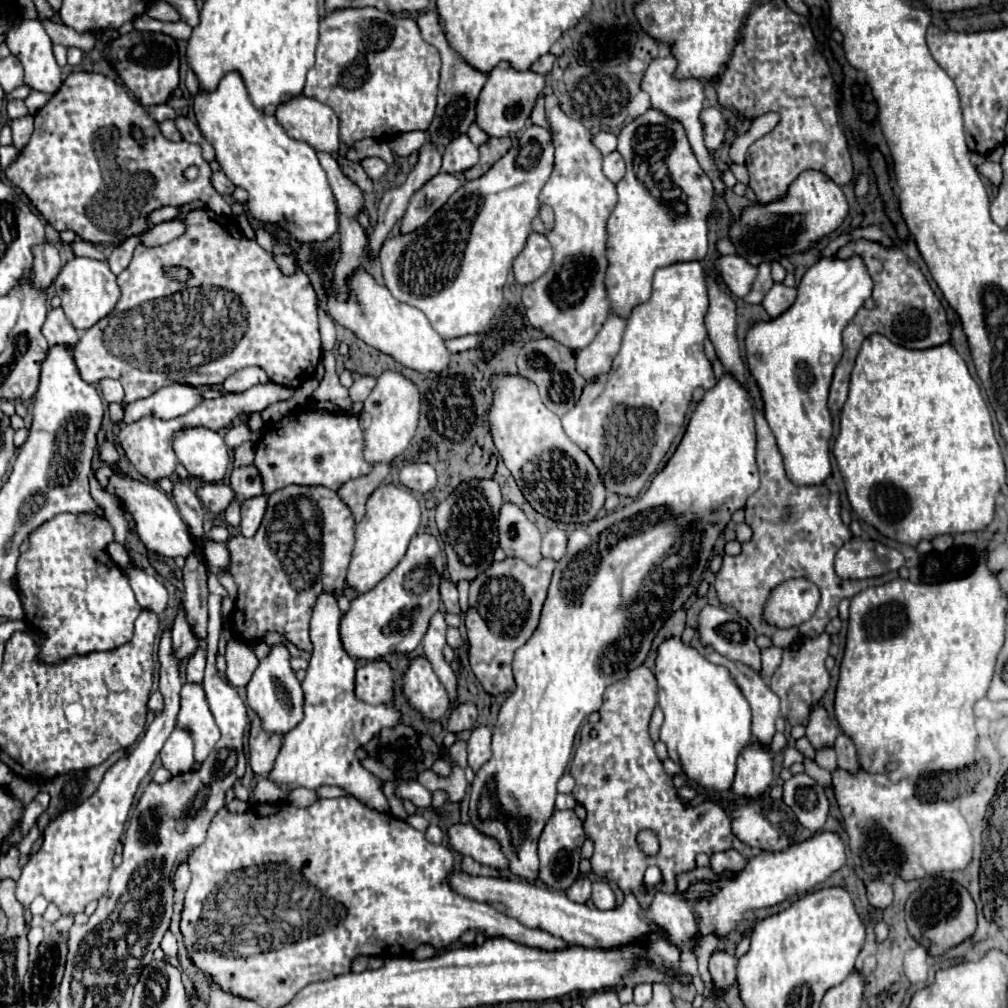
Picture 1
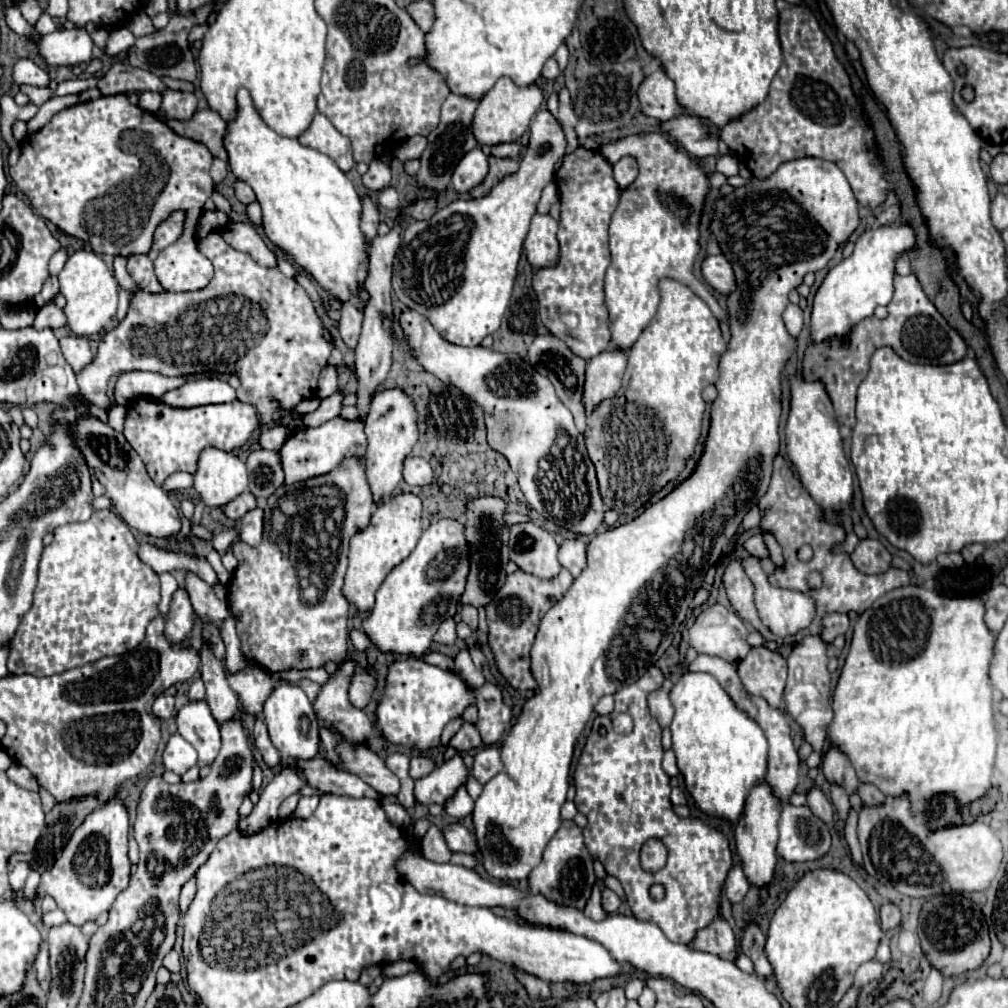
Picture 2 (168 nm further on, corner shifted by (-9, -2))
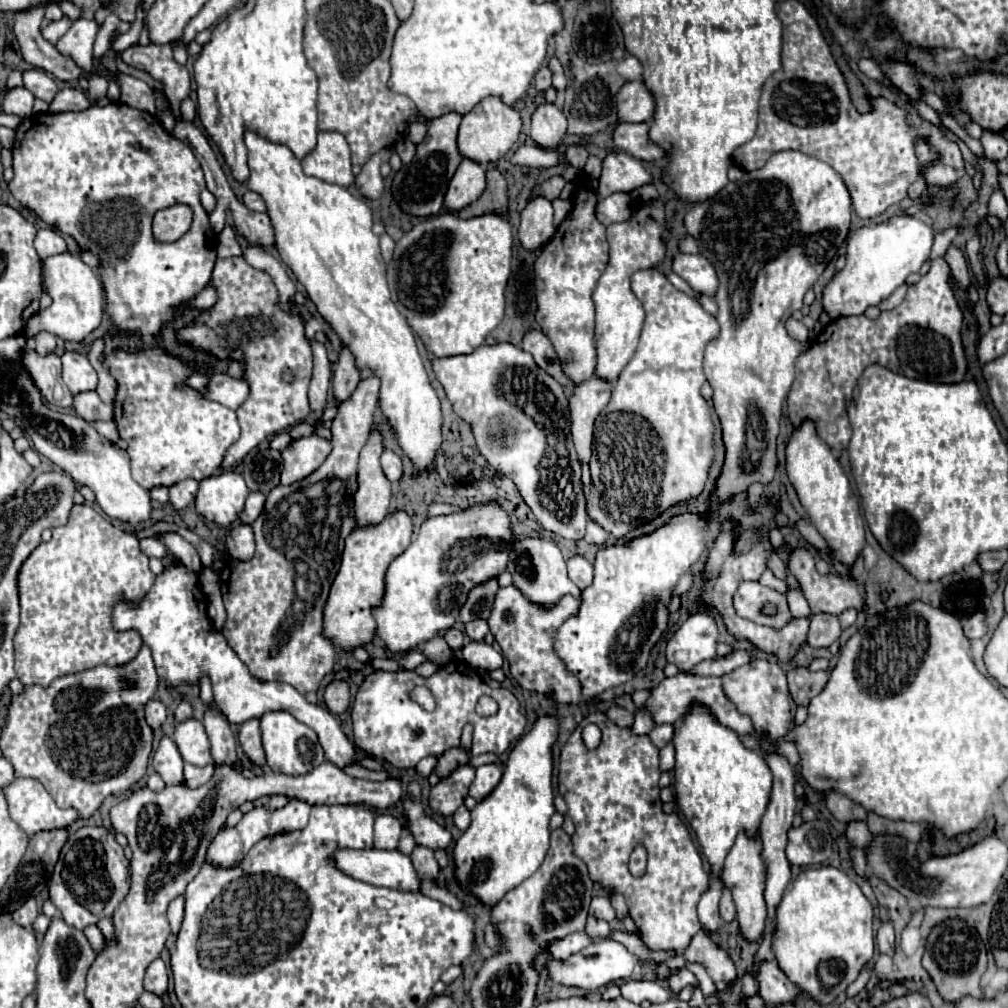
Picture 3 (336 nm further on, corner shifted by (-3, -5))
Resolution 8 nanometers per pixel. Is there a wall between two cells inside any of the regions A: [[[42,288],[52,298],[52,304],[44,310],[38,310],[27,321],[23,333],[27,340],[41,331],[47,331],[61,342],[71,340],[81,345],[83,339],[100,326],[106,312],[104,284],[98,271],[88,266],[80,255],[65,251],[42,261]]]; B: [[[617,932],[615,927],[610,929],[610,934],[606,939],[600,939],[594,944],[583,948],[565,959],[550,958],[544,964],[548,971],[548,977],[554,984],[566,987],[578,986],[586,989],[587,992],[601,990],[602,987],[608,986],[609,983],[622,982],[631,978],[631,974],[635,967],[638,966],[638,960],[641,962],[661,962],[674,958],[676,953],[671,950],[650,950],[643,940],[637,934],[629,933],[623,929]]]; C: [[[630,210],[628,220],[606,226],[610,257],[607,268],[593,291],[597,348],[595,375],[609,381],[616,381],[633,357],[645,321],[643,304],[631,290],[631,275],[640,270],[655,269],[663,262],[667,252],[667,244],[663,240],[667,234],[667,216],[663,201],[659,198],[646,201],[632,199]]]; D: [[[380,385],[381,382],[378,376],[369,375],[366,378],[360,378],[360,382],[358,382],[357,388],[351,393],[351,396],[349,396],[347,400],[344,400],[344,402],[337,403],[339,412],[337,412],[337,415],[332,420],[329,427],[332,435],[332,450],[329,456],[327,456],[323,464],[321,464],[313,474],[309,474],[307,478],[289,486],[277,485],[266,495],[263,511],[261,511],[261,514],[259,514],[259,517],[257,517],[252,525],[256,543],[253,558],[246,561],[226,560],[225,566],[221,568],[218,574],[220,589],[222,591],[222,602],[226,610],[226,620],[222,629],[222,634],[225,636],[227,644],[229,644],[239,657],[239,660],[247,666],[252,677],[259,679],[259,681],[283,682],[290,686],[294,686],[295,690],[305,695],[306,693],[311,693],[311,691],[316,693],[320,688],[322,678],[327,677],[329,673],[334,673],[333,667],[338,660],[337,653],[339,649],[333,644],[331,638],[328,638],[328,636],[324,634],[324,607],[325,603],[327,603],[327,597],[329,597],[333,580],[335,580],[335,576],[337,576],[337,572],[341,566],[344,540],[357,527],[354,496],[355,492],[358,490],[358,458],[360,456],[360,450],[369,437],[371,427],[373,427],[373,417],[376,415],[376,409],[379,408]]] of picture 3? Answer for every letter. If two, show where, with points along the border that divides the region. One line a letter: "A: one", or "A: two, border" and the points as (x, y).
A: one
B: two, border (606, 939), (618, 941), (638, 959)
C: one
D: one

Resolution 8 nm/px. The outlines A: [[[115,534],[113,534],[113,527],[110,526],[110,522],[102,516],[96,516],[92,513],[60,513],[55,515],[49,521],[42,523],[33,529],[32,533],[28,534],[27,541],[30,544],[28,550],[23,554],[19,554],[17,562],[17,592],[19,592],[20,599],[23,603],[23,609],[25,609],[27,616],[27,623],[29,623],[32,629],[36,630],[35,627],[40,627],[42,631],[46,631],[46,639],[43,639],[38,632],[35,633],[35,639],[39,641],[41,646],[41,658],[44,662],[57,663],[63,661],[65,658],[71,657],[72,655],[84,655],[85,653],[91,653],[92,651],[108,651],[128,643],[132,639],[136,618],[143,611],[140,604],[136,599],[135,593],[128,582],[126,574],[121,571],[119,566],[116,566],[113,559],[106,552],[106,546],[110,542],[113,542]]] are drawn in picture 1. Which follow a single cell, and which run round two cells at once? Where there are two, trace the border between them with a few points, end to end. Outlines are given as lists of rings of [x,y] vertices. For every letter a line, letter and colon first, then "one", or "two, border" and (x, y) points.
A: one

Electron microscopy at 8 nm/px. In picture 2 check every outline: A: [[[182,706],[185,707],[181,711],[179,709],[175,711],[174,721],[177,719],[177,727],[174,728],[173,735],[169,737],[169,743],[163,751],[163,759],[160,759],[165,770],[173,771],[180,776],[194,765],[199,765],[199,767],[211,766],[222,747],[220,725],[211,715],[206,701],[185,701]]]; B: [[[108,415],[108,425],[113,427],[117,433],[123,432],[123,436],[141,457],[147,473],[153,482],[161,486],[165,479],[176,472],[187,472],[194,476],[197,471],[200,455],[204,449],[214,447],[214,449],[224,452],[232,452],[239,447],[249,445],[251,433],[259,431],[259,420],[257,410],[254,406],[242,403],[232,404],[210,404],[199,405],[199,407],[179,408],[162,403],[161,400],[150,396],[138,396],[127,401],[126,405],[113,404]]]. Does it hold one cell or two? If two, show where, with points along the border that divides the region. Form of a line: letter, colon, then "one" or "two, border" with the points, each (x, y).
A: two, border (175, 731), (194, 748), (198, 764)
B: two, border (124, 405), (126, 417), (123, 422), (123, 431)

